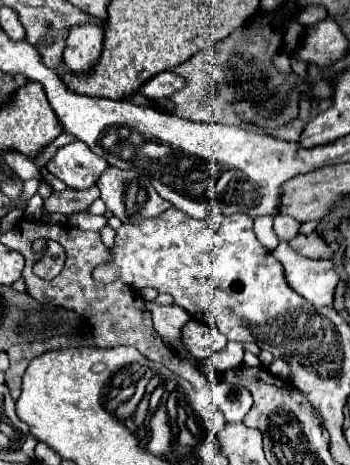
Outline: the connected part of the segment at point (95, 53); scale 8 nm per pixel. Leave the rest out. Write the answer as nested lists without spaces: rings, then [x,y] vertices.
[[[78,25],[70,31],[64,63],[72,73],[90,73],[104,49],[104,31],[96,25]]]

